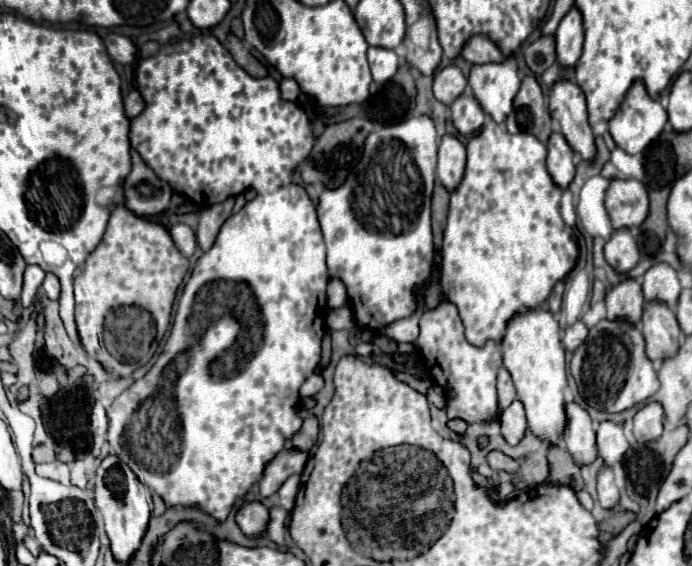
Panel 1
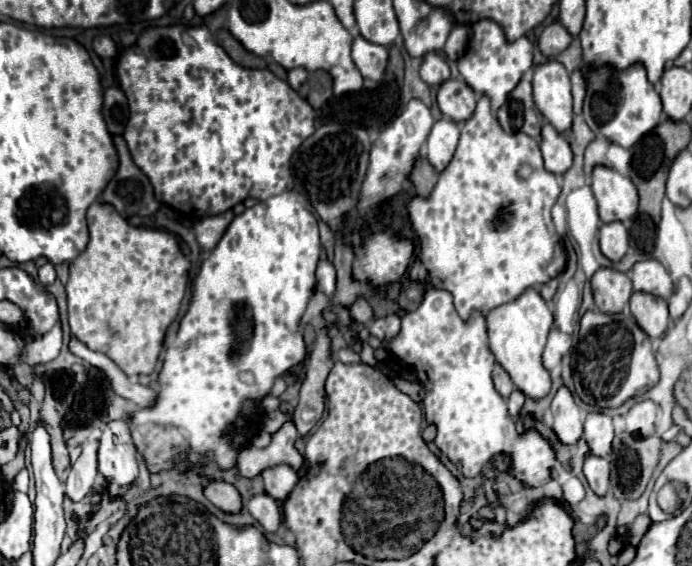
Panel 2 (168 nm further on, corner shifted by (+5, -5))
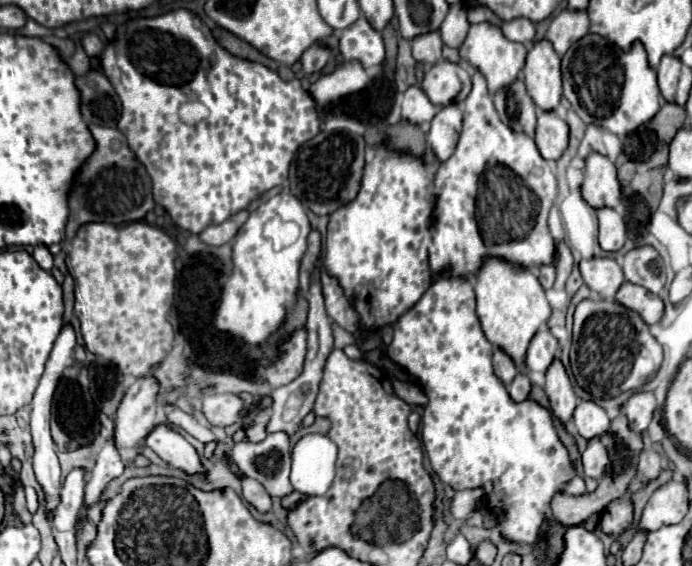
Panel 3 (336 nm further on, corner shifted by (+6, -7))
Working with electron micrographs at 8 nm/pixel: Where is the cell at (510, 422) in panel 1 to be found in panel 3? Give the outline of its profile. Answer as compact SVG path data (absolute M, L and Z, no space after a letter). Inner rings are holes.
M518 374L516 378L514 378L514 382L508 386L508 394L510 394L510 398L514 400L514 402L524 402L526 398L528 398L528 394L530 394L530 380L528 380L528 376L526 374Z

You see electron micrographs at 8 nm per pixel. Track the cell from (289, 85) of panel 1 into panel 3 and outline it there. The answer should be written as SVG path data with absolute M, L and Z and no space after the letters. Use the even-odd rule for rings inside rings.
M312 46L312 48L308 48L308 50L302 54L302 60L300 60L302 72L304 72L306 76L320 72L320 70L324 68L324 64L328 62L328 58L330 58L330 52L328 52L326 48L322 48L322 46Z

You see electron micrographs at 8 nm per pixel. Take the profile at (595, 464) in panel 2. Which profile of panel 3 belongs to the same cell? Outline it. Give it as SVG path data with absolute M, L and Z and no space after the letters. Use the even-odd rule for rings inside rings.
M592 438L588 442L588 448L582 454L582 464L584 464L584 474L588 478L594 478L594 480L602 478L602 472L606 470L606 464L608 464L608 452L600 442L600 438Z

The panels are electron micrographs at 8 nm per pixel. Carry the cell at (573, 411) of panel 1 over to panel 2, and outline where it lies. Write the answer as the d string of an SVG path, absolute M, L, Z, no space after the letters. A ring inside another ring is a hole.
M561 386L551 402L553 410L553 430L559 436L563 444L575 444L583 436L583 422L585 422L585 410L581 410L573 394L569 392L567 386Z

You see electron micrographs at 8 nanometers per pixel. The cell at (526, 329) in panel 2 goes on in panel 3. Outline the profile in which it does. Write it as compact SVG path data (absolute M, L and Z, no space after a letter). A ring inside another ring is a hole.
M488 258L482 266L482 270L476 276L476 312L484 330L484 336L488 342L496 348L502 348L518 368L526 368L526 348L530 346L530 340L538 332L538 328L548 322L552 316L552 308L544 296L544 290L538 282L538 278L524 268L516 268L508 262Z

